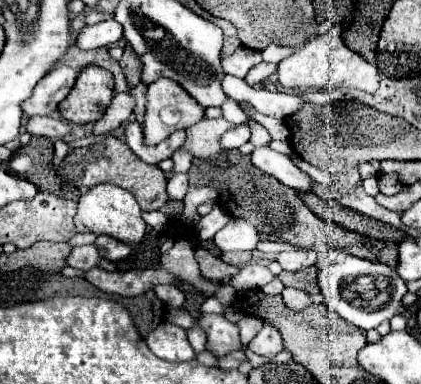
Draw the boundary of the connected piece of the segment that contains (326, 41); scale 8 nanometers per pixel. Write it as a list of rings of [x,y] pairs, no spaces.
[[[332,27],[328,33],[314,37],[310,43],[302,45],[290,57],[278,63],[278,83],[284,89],[362,89],[374,93],[378,89],[378,71],[358,53],[350,51],[342,37],[342,27]]]

